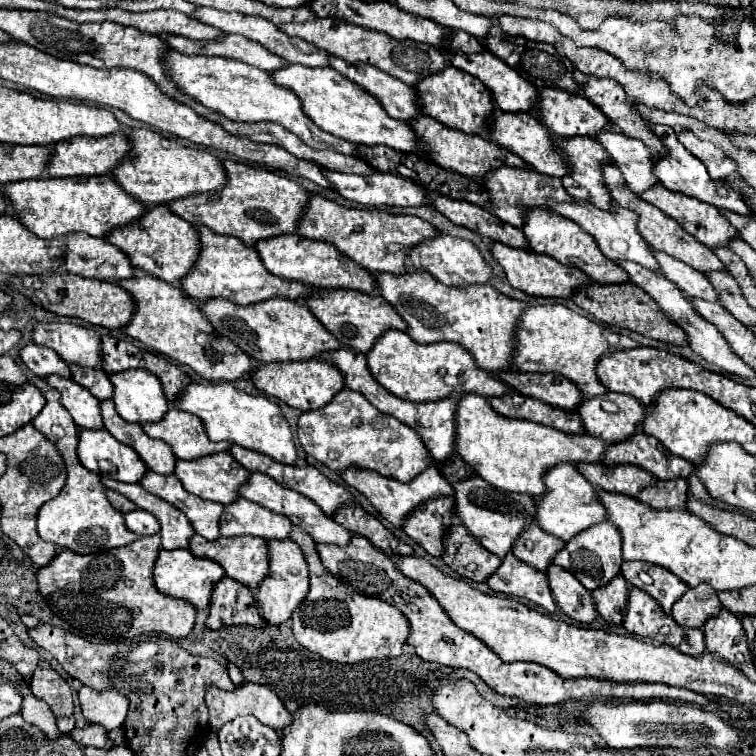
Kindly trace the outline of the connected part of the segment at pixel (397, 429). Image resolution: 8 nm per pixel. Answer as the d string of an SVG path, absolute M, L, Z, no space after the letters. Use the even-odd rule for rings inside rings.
M351 389L337 393L335 401L331 401L323 409L305 411L299 417L297 435L307 455L339 473L349 467L357 467L377 471L383 477L401 483L409 483L433 465L429 449L413 427L401 423L393 415L381 413L361 393Z

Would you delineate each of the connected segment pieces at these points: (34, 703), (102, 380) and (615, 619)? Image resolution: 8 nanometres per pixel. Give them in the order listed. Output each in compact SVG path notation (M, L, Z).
M25 685L25 689L21 689L21 693L25 695L23 709L21 709L23 719L27 723L39 727L47 741L57 741L61 737L61 731L57 729L57 723L55 723L55 717L51 713L51 709L47 705L43 705L43 701L37 701L27 685Z
M71 365L73 369L73 381L81 383L85 389L89 389L99 401L107 401L113 397L113 385L109 381L109 375L101 369L85 369L79 365Z
M617 575L609 585L605 585L605 589L595 589L591 595L597 611L605 621L613 625L623 625L623 617L627 611L625 607L629 599L629 583L623 575Z

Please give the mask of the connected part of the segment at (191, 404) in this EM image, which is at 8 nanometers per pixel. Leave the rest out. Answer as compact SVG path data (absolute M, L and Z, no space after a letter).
M209 383L209 385L189 385L181 399L169 407L189 411L205 423L211 441L231 441L245 449L253 449L269 455L283 465L297 465L297 449L293 443L293 433L281 407L267 395L247 395L235 389L231 383Z

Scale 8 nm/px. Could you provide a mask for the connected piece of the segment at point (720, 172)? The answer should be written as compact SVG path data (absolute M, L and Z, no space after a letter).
M691 131L677 133L677 139L691 155L695 155L707 167L707 171L713 179L725 179L725 177L737 173L737 163L733 159L729 159L727 155L723 155L721 149L717 149L713 143L697 139Z

